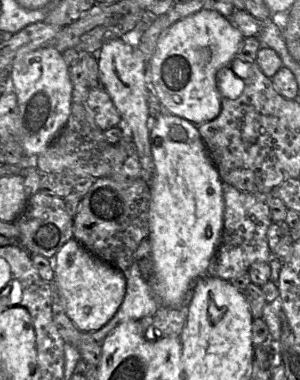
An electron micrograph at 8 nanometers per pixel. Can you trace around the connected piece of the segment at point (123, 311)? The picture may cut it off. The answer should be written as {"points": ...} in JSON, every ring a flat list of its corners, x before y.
{"points":[[143,239,134,253,134,262,123,272,126,279,124,299,111,320,101,329,90,334,94,341,101,343,118,324,153,316,161,307,160,301,153,293,148,281,142,277,138,266,139,260,150,256,150,250,149,239]]}

